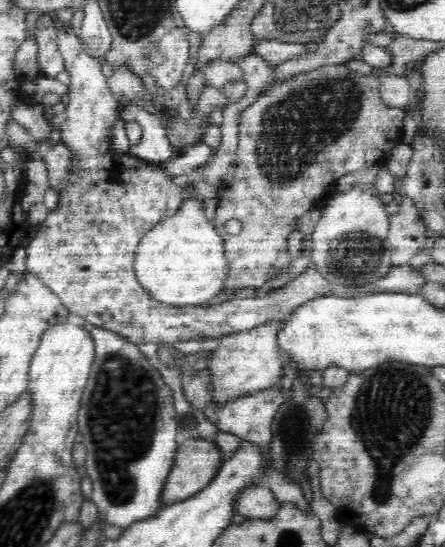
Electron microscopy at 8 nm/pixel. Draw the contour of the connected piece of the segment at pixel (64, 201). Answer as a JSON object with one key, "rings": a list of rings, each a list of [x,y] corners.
{"rings":[[[70,22],[55,23],[58,36],[58,48],[63,58],[63,69],[69,73],[68,86],[69,102],[62,115],[58,115],[52,126],[58,127],[61,132],[61,142],[68,145],[74,151],[74,166],[70,172],[70,182],[58,190],[58,204],[53,210],[49,210],[41,232],[22,248],[19,257],[24,261],[24,267],[50,290],[52,290],[64,306],[71,312],[82,316],[85,322],[92,323],[106,330],[126,337],[135,345],[142,343],[179,342],[187,340],[202,341],[204,338],[220,339],[223,336],[250,330],[261,326],[270,320],[282,320],[289,317],[293,310],[311,299],[323,295],[337,295],[341,298],[354,298],[382,292],[404,292],[407,294],[420,294],[421,289],[427,283],[423,280],[422,273],[409,264],[393,267],[386,276],[370,282],[364,286],[352,288],[344,287],[329,282],[313,266],[309,266],[292,282],[286,284],[286,288],[274,290],[262,298],[235,298],[221,304],[201,307],[198,305],[174,306],[164,305],[154,301],[146,290],[142,289],[134,272],[134,258],[140,238],[154,229],[156,224],[166,218],[172,217],[182,204],[186,194],[186,187],[176,185],[171,176],[164,172],[159,163],[146,162],[131,154],[113,151],[111,147],[111,126],[116,119],[122,117],[123,105],[115,100],[107,83],[107,77],[102,73],[102,60],[92,58],[86,54],[82,41],[73,31]]]}

